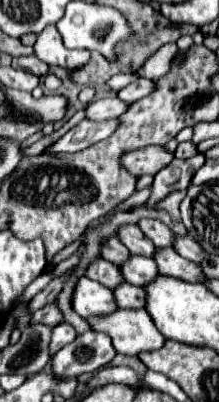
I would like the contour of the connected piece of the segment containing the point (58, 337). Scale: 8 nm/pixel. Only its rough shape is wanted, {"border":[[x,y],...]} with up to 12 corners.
{"border":[[66,321],[52,329],[50,353],[72,343],[78,333]]}

